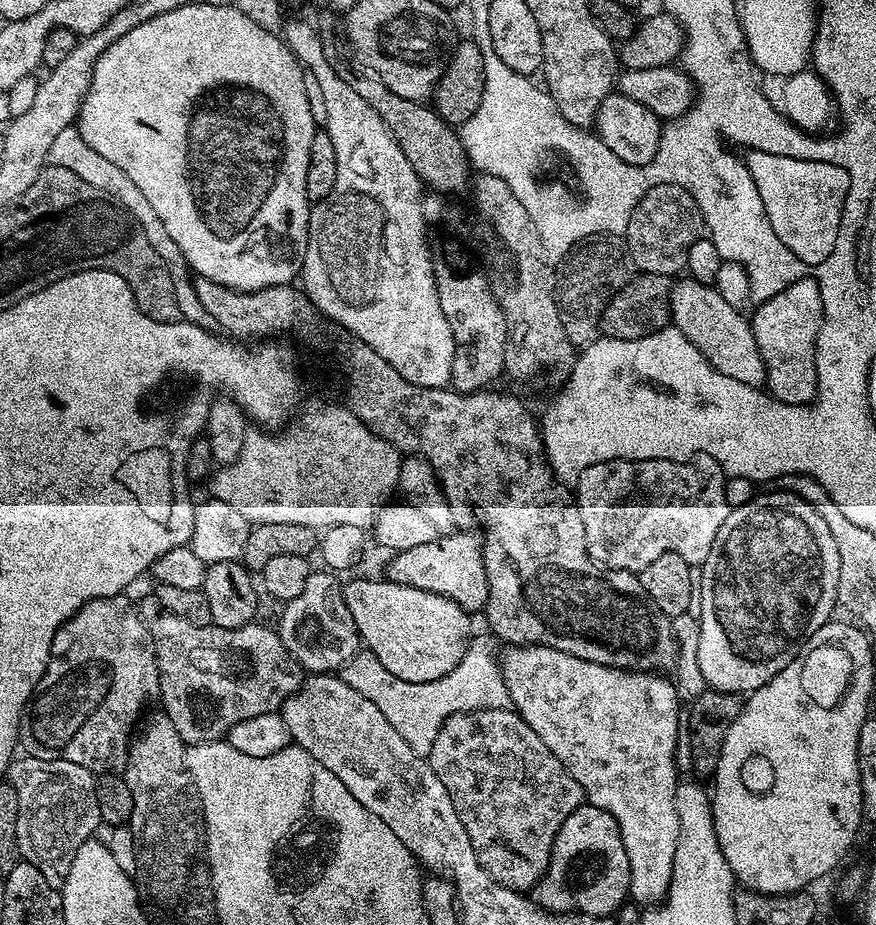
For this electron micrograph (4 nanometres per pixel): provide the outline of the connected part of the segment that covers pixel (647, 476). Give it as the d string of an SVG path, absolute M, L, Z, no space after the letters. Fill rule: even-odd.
M701 455L694 456L690 460L607 460L585 468L574 481L574 495L582 516L582 526L586 530L586 546L590 558L601 569L626 570L637 574L646 566L650 566L654 558L662 558L662 554L667 552L679 552L682 558L686 558L688 564L704 565L710 554L710 546L714 546L714 538L718 538L718 530L722 530L722 522L726 522L730 511L726 502L725 479L726 473L723 466L714 458Z

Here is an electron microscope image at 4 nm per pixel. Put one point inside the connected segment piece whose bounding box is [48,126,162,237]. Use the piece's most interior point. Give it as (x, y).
(69, 150)

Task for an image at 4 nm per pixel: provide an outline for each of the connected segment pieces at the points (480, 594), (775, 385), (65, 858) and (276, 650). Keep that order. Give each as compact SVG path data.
M453 531L450 536L437 535L436 540L422 546L402 550L391 557L388 564L387 579L396 584L433 590L456 588L454 598L469 614L479 613L488 601L488 583L484 565L484 549L479 535L472 532Z
M807 276L769 300L759 301L755 308L756 313L751 313L750 323L754 342L758 342L758 350L762 354L767 391L783 404L812 403L818 390L816 343L824 321L820 284Z
M24 754L13 759L8 765L7 783L11 784L14 794L18 796L18 850L20 860L25 864L38 866L42 870L42 878L50 882L50 886L63 889L66 878L70 874L70 864L74 862L74 854L78 848L97 835L96 827L101 827L99 804L95 794L97 777L86 766L78 766L65 760L43 760L31 754Z
M148 594L144 601L139 601L138 607L140 616L146 622L150 634L154 638L156 661L160 667L160 696L162 701L164 700L163 711L170 718L170 722L174 722L174 730L178 730L178 734L184 739L185 745L205 744L206 742L225 739L228 731L238 722L246 722L246 718L258 718L258 714L277 711L288 697L294 695L295 692L299 692L300 685L306 679L305 673L300 665L296 663L296 659L286 650L280 633L275 627L263 628L260 622L253 622L241 628L217 628L215 626L199 628L194 626L194 622L186 622L182 618L178 618L178 614L170 614L170 610L163 608L156 600L155 595L152 594Z

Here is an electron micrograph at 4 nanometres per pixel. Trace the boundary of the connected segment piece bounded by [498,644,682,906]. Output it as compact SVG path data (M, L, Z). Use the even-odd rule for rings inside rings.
M541 644L505 647L498 659L511 707L584 787L587 803L606 810L618 822L626 858L630 858L631 899L640 906L661 903L668 895L674 872L674 850L678 848L680 829L674 798L678 783L676 749L682 740L682 701L675 683L664 674L602 666Z

